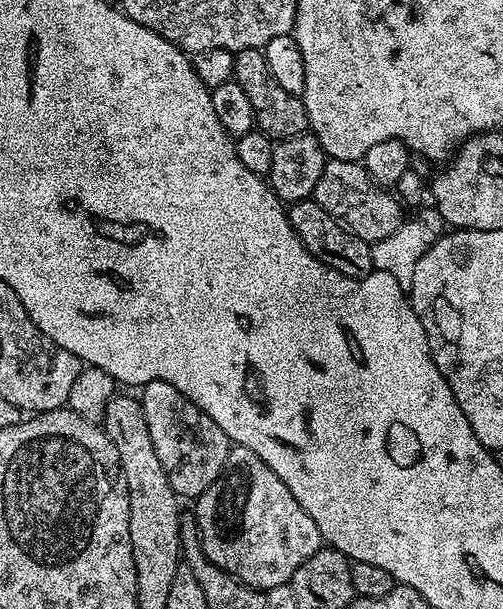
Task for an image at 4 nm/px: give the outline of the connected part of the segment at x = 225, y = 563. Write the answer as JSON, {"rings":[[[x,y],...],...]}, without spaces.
{"rings":[[[232,445],[225,468],[194,503],[193,517],[199,529],[203,554],[214,566],[255,590],[290,583],[293,572],[324,545],[309,512],[293,500],[293,492],[281,484],[281,476],[249,448]]]}

